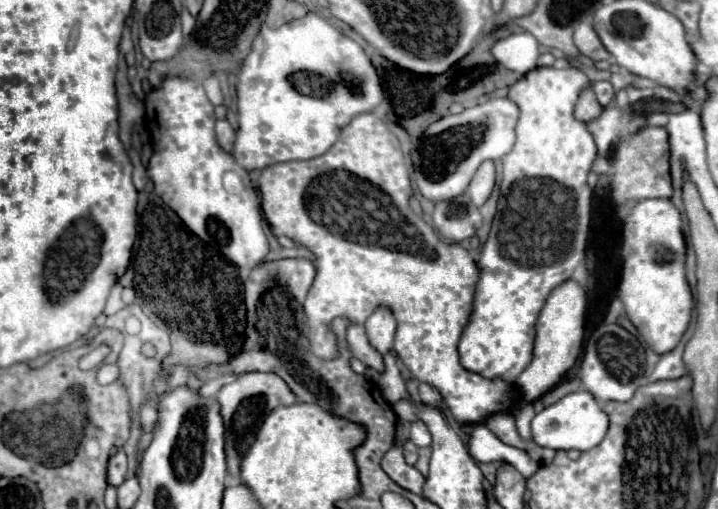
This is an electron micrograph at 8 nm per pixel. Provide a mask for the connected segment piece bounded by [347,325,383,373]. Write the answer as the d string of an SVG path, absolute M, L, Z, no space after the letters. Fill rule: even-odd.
M351 325L347 331L347 343L355 359L363 361L367 367L383 373L383 355L375 353L375 347L367 341L367 333L363 325Z

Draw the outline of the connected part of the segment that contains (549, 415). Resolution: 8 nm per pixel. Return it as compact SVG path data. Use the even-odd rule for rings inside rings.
M577 391L577 393L569 393L563 399L559 399L557 403L545 407L541 413L537 413L531 421L531 433L533 433L533 441L541 447L549 447L549 449L577 449L577 451L587 451L593 449L595 445L599 445L607 433L609 427L609 417L603 411L603 405L599 401L595 401L595 397L591 397L591 393L587 391Z

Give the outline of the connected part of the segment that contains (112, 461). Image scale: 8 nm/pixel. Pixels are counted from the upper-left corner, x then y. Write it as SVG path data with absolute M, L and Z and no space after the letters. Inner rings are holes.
M119 449L113 457L109 457L107 483L113 487L119 487L125 481L125 473L127 473L127 455L123 453L123 449Z

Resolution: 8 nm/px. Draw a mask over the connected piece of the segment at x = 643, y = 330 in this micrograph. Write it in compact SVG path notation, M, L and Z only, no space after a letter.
M645 199L635 205L623 223L623 278L617 296L625 305L629 321L655 353L677 347L689 327L693 295L685 277L685 239L681 215L669 199Z

